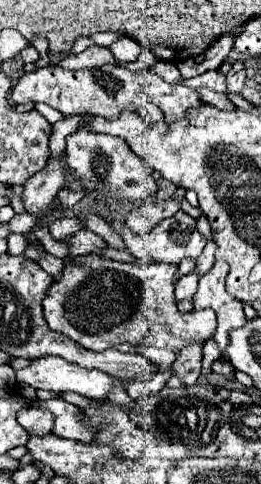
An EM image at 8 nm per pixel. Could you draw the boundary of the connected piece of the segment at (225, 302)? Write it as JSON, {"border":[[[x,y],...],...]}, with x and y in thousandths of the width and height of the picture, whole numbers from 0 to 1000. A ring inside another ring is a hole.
{"border":[[[831,537],[824,550],[770,570],[755,607],[739,612],[747,640],[816,636],[831,649],[831,686],[816,702],[839,711],[847,723],[877,711],[877,682],[916,678],[939,669],[931,628],[923,620],[893,616],[862,599],[862,570],[877,562],[877,550],[862,537]]]}

